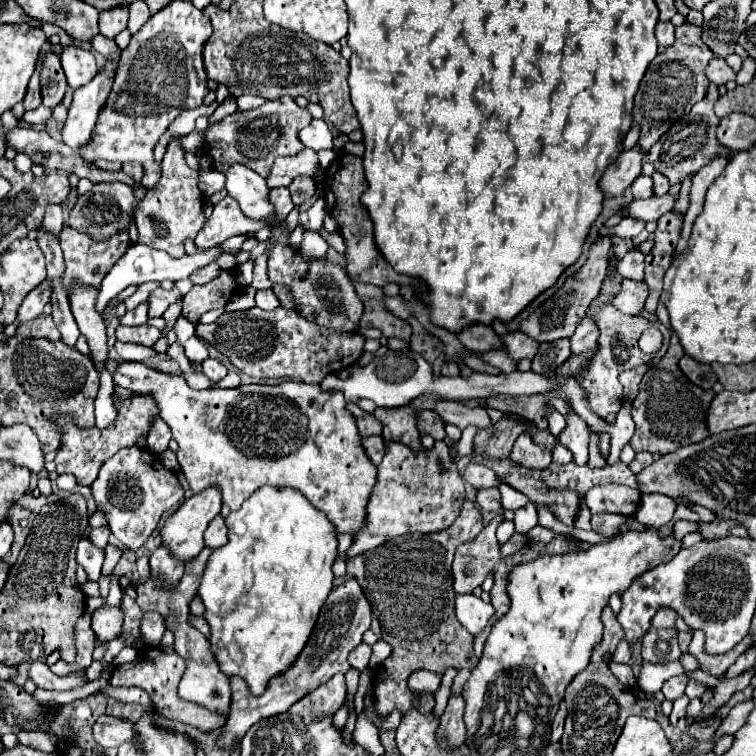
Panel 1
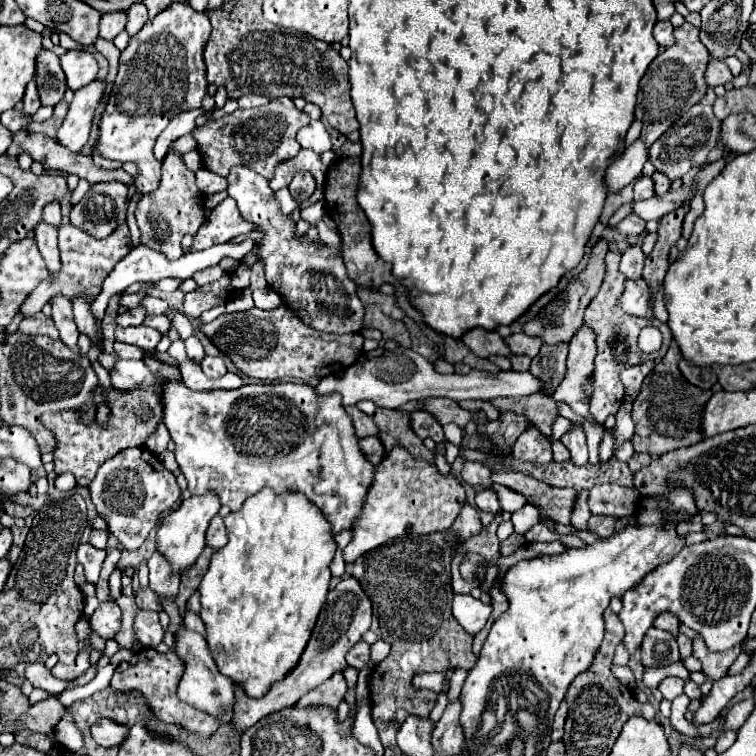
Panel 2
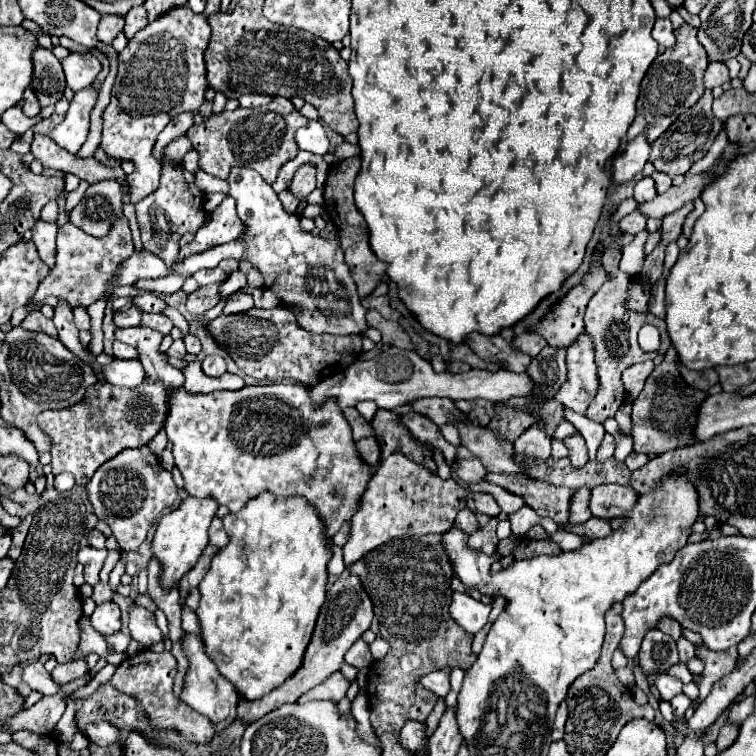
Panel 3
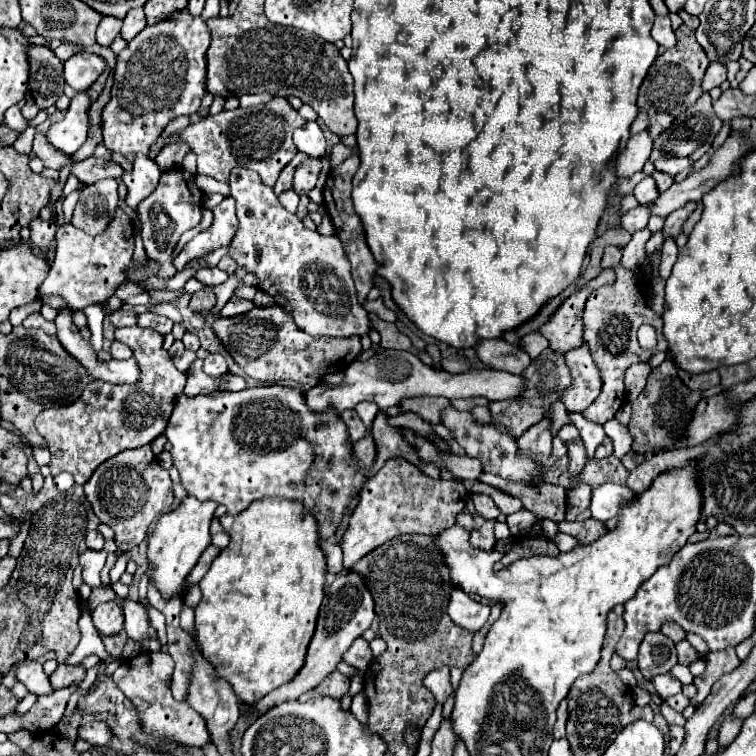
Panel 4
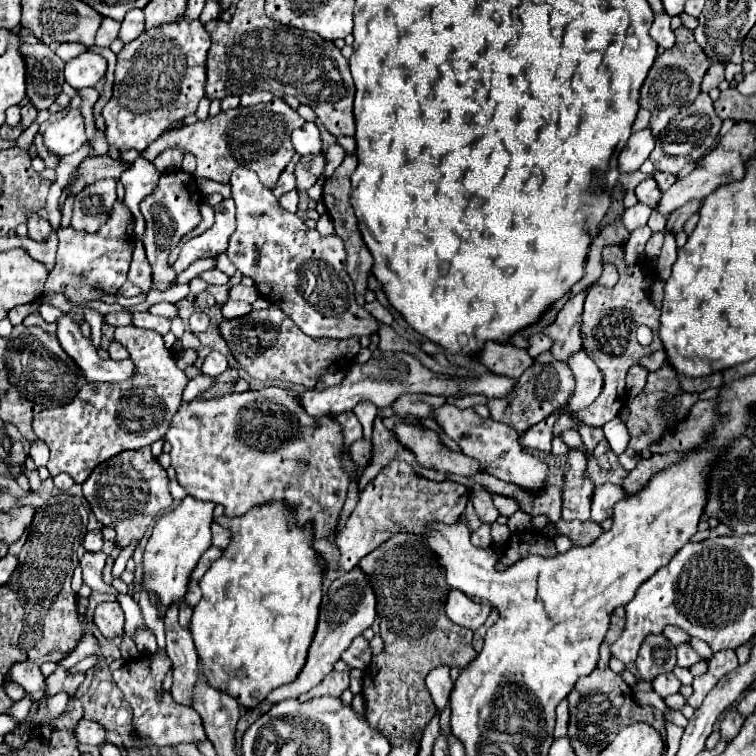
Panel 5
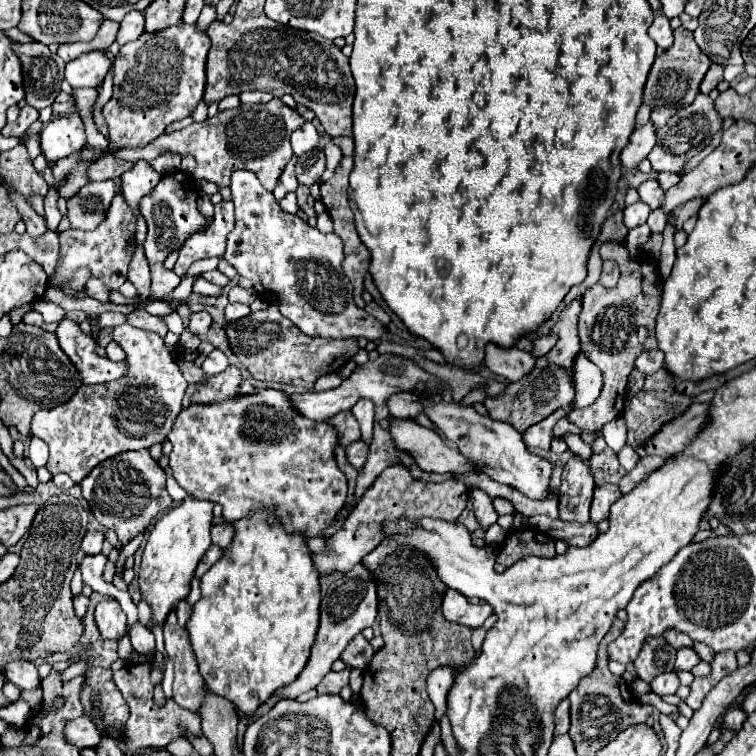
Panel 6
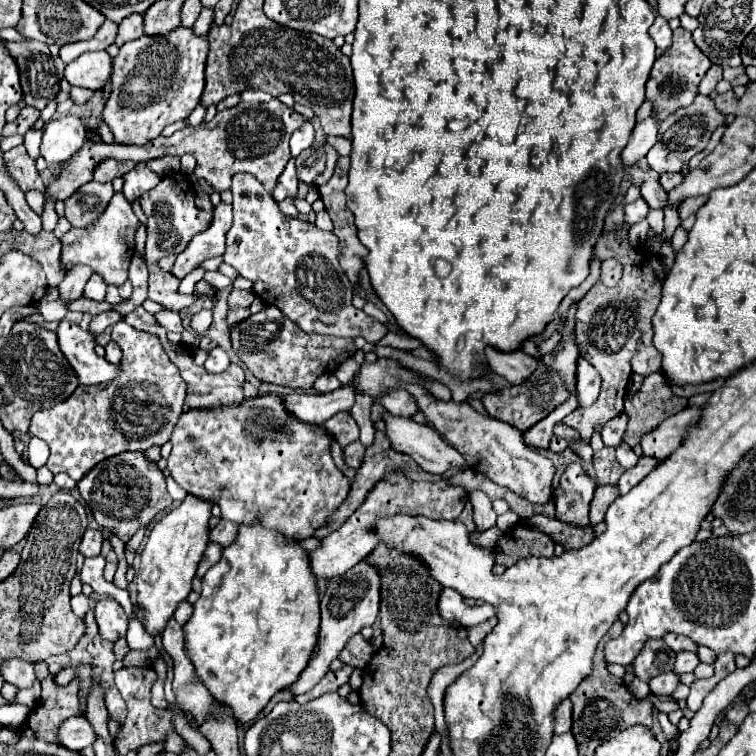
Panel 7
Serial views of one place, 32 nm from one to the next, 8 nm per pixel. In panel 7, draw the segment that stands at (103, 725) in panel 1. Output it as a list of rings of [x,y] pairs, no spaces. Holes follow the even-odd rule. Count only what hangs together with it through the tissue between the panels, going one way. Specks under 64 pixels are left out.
[[[84,716],[66,718],[58,728],[58,742],[74,752],[82,752],[82,748],[92,746],[94,738],[94,730]]]

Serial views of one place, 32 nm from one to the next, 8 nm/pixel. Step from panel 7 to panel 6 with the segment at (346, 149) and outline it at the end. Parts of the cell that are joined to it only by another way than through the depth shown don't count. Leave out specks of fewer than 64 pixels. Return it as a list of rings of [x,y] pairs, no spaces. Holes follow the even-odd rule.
[[[334,137],[332,138],[332,142],[337,145],[344,156],[352,156],[354,151],[354,141],[352,137]]]

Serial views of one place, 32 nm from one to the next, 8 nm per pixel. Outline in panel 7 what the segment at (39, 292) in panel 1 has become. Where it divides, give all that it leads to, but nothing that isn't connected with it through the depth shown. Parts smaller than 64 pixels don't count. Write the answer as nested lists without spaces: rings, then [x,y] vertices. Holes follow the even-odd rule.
[[[116,192],[100,220],[94,220],[88,228],[72,228],[70,232],[66,232],[66,236],[62,238],[62,264],[66,266],[66,270],[70,270],[78,262],[86,264],[102,274],[106,284],[122,286],[128,280],[128,264],[134,256],[134,234],[138,226],[140,222],[132,212],[130,202],[122,192]]]

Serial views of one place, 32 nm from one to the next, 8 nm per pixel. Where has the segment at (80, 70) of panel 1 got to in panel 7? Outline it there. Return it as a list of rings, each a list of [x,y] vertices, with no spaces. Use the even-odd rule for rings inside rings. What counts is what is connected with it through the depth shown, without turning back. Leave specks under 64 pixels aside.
[[[86,52],[66,66],[66,80],[72,86],[88,90],[102,90],[110,80],[112,58],[108,52]]]

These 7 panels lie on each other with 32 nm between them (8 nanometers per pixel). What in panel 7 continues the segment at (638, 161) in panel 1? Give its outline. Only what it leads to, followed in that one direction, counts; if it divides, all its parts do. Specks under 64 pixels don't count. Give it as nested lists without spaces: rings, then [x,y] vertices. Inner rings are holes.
[[[652,112],[644,122],[638,122],[636,128],[632,130],[632,136],[622,152],[624,164],[632,166],[640,158],[644,158],[648,154],[648,150],[656,144],[656,134],[658,134],[658,124],[656,124],[654,112]]]

